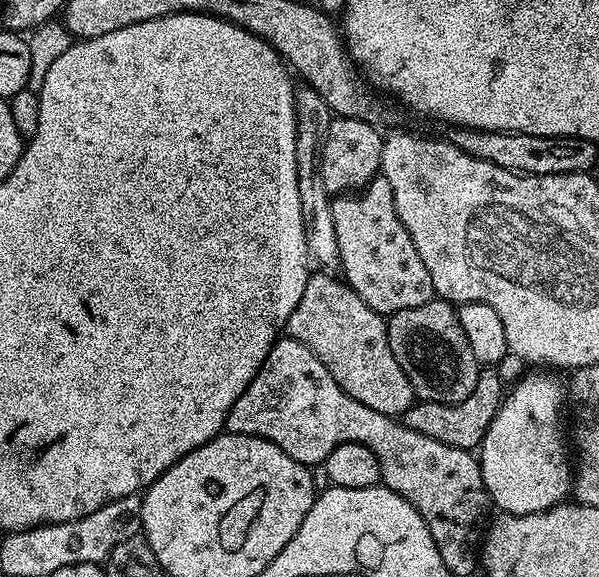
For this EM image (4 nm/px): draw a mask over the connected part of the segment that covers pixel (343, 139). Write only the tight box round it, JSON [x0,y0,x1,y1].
[321,118,385,196]

